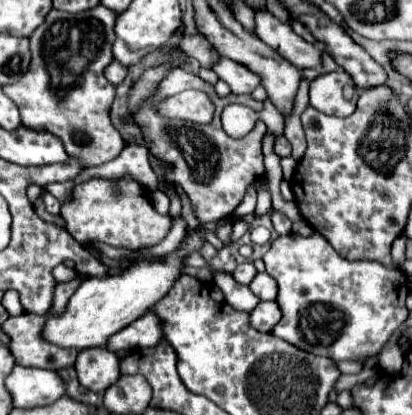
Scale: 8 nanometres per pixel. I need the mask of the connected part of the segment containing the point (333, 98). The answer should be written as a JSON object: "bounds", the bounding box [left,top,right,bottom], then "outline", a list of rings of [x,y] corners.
{"bounds":[310,70,360,118],"outline":[[[344,70],[320,74],[310,82],[310,104],[330,116],[346,118],[356,110],[360,88]]]}

